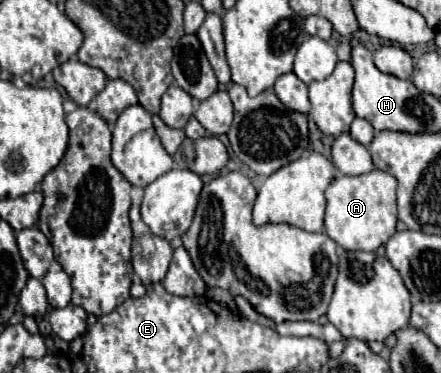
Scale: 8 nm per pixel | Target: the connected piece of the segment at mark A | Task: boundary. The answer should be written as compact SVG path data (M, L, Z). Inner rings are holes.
M374 169L364 175L336 175L326 189L326 233L346 251L376 251L396 233L396 179L380 169Z

